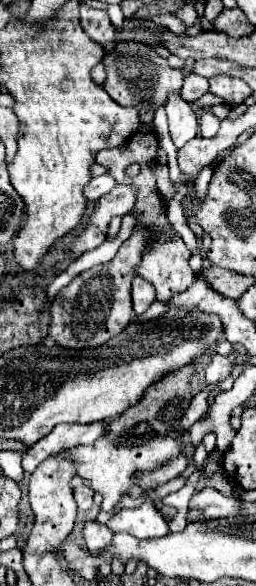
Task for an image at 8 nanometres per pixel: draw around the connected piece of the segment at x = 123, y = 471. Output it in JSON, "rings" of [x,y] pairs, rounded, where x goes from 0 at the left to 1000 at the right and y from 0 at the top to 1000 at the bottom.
{"rings":[[[398,744],[383,747],[383,754],[352,761],[297,761],[258,771],[297,785],[305,812],[352,819],[352,833],[406,846],[398,870],[430,874],[477,853],[477,846],[492,846],[500,836],[539,826],[539,809],[617,802],[617,795],[641,795],[648,788],[695,782],[703,758],[680,747],[648,744],[648,747],[602,747],[555,761],[445,761],[422,747]]]}

